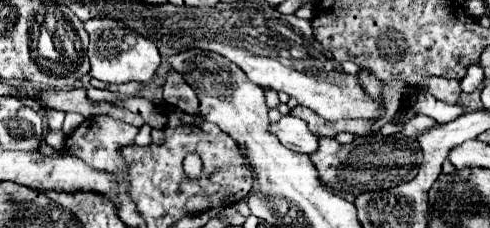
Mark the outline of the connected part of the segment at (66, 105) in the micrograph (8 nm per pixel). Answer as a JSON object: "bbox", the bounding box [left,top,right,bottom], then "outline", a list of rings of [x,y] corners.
{"bbox":[37,89,145,127],"outline":[[[71,89],[71,91],[41,91],[41,97],[37,103],[61,109],[65,113],[81,113],[83,117],[95,117],[95,115],[109,115],[117,117],[119,121],[125,121],[133,127],[141,127],[145,121],[141,115],[135,115],[127,109],[119,109],[113,103],[93,103],[87,97],[85,89]]]}

